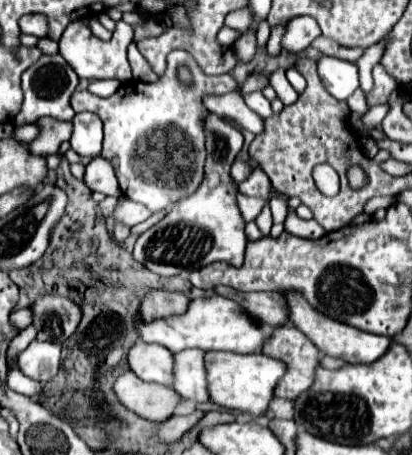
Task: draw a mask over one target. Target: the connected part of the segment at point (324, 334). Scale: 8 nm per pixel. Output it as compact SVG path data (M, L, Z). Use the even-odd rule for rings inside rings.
M283 291L283 297L285 297L285 303L289 303L289 321L299 331L303 331L323 355L339 357L347 363L373 363L381 355L385 355L385 351L389 349L389 341L391 341L389 337L373 335L373 333L355 329L351 325L333 321L327 315L321 315L315 307L309 307L309 303L305 303L305 297L299 291Z

